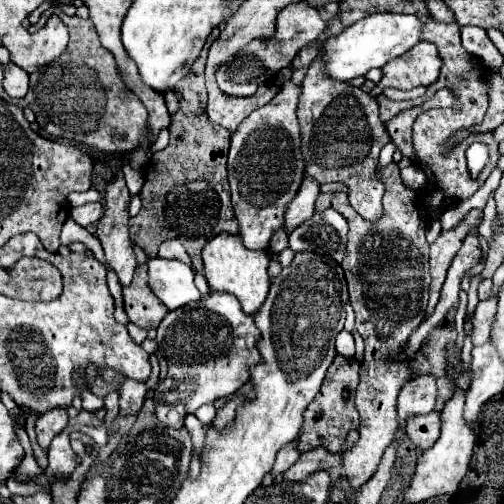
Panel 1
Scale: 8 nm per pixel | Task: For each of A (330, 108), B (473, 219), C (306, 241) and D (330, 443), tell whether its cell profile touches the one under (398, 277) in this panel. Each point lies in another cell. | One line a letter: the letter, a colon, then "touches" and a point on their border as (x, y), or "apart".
A: touches (382, 205)
B: touches (427, 301)
C: touches (347, 231)
D: touches (354, 398)

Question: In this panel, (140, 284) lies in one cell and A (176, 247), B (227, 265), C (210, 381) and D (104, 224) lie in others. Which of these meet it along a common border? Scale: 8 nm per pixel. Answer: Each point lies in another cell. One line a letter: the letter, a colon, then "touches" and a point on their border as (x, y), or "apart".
A: apart
B: apart
C: touches (162, 318)
D: touches (132, 276)

